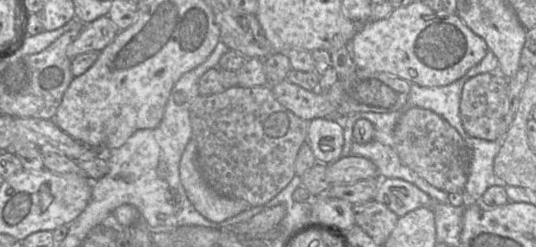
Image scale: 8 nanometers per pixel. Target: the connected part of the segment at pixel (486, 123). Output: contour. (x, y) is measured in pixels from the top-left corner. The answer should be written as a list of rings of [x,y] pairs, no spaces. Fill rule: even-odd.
[[[482,73],[470,78],[463,86],[460,114],[468,135],[488,141],[501,137],[501,122],[507,113],[507,78]]]

